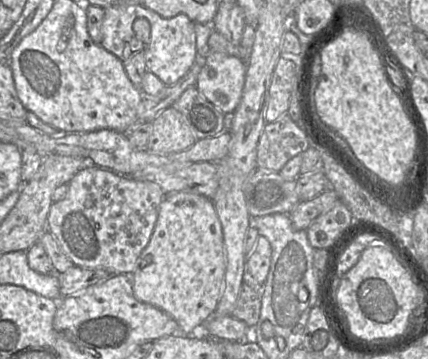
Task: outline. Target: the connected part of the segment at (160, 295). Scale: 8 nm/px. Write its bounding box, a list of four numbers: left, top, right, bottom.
[130,192,225,338]

